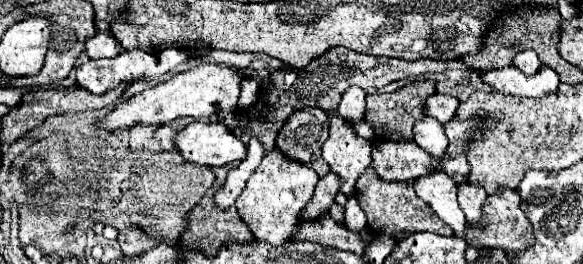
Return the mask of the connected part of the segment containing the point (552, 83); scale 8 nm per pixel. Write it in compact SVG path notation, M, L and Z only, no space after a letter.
M509 66L503 70L485 72L483 80L501 94L527 96L527 98L541 98L553 94L561 84L561 78L549 66L543 66L541 72L537 72L537 76L525 76L519 68Z

